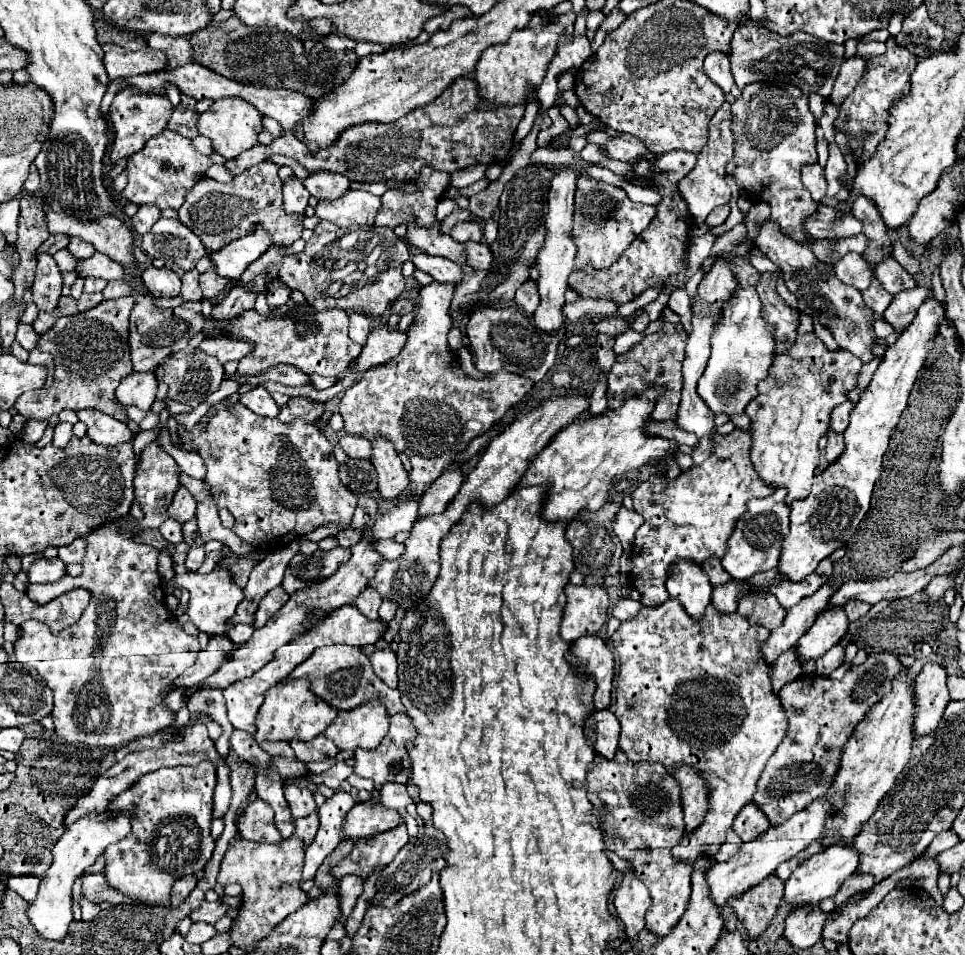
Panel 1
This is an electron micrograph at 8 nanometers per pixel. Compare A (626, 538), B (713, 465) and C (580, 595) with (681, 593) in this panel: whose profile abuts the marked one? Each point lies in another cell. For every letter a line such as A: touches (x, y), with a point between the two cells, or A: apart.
A: apart
B: touches (670, 569)
C: apart

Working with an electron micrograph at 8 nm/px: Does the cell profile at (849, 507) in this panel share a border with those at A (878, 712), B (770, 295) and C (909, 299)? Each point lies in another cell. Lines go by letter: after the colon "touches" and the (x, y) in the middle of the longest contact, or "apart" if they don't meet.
A: apart
B: apart
C: touches (915, 314)

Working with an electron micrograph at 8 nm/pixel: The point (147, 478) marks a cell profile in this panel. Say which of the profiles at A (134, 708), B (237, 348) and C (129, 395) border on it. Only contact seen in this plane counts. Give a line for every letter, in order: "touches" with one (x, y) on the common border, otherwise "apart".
A: touches (123, 530)
B: apart
C: apart

